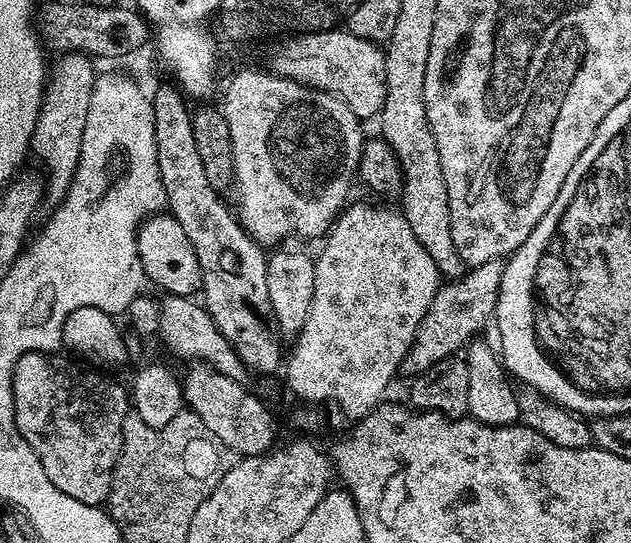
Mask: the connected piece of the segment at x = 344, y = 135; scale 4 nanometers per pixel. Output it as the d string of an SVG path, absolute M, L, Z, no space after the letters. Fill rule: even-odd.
M247 67L244 71L239 71L231 79L231 84L227 87L227 92L223 95L223 103L221 102L221 110L225 121L229 125L229 137L233 141L233 173L235 174L235 182L233 184L233 196L235 195L235 203L233 202L234 210L237 212L237 218L239 224L242 225L248 233L254 237L260 245L268 245L267 243L275 243L271 245L279 245L287 239L290 235L300 235L303 239L315 239L320 235L320 237L326 236L330 232L337 216L348 206L349 198L347 199L347 194L351 191L351 182L354 184L357 179L357 170L359 167L359 157L363 152L363 145L365 142L365 134L363 135L364 124L356 117L356 115L349 109L349 105L342 103L336 95L330 95L327 91L316 91L314 87L306 87L304 83L298 83L292 79L286 79L280 75L272 75L270 70L262 69L263 71L258 71L255 67Z

